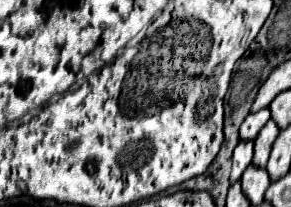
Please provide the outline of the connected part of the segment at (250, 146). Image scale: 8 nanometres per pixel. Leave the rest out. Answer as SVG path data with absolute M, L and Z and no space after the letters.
M240 140L238 146L234 148L234 156L232 156L232 176L230 176L230 182L240 180L242 172L252 162L252 154L254 154L254 142L252 140Z

